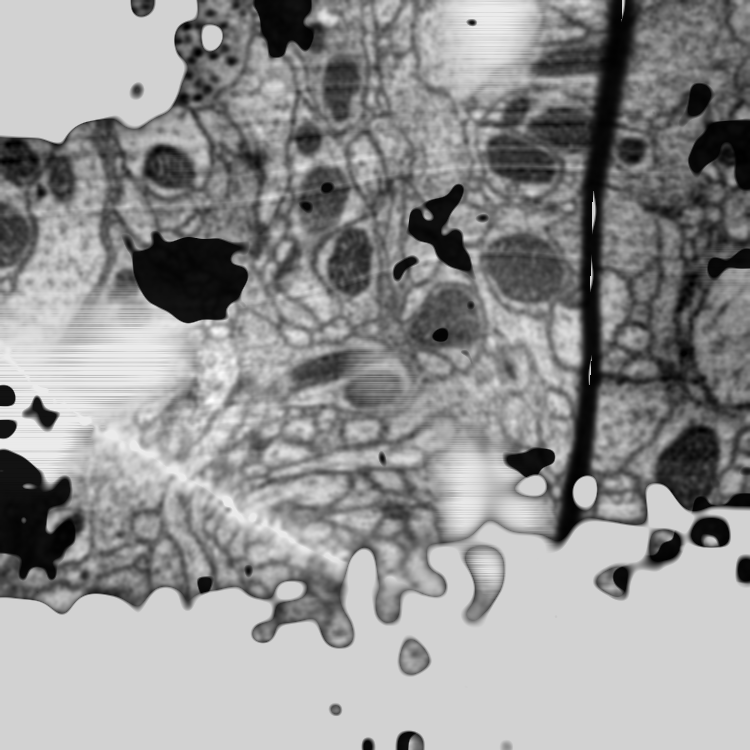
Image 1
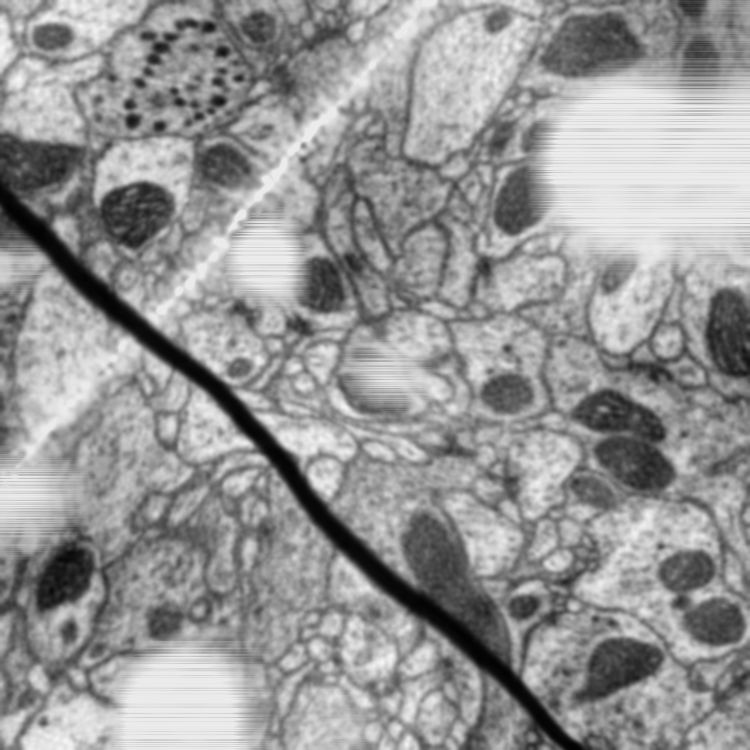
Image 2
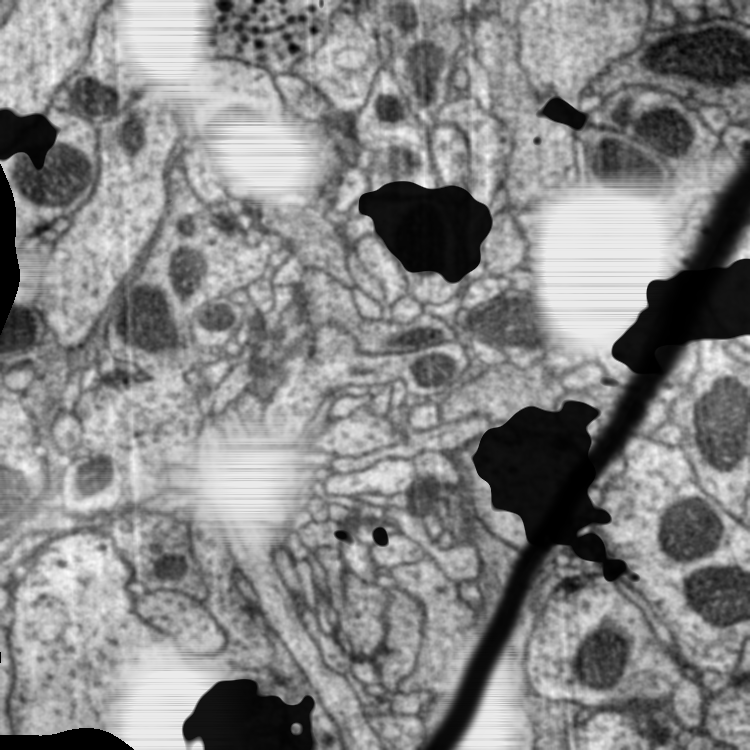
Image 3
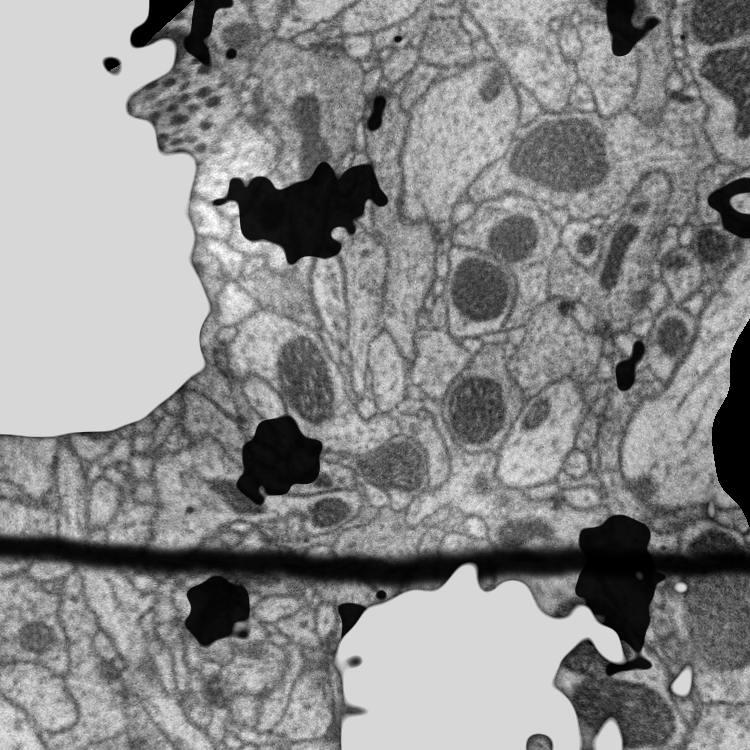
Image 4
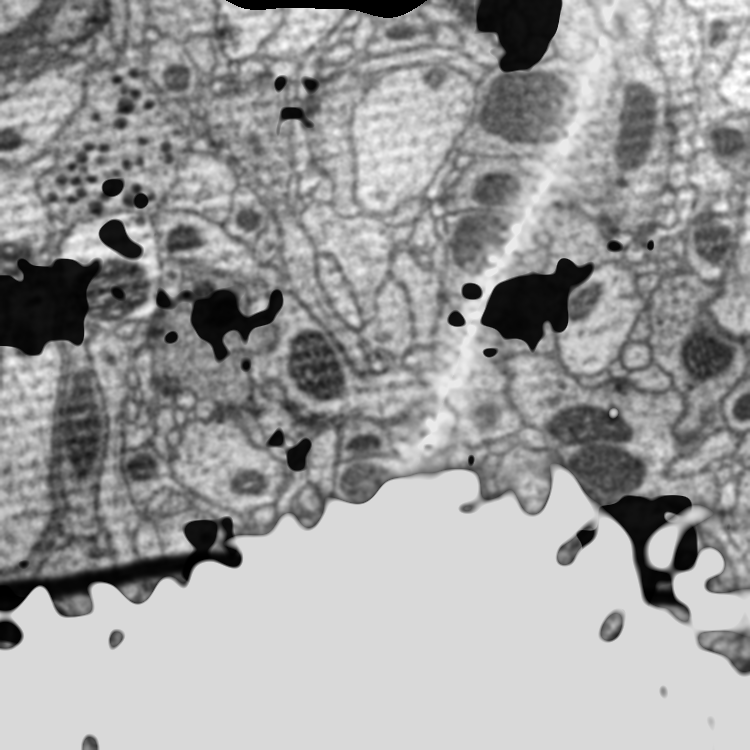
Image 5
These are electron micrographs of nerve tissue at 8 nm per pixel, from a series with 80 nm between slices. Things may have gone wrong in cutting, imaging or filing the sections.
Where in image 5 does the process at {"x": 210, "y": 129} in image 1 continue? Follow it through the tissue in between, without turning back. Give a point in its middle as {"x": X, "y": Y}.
{"x": 183, "y": 235}

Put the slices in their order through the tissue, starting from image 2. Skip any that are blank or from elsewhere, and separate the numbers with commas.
2, 5, 4, 3, 1

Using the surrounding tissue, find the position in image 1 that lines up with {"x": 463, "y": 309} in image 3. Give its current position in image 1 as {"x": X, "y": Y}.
{"x": 400, "y": 320}

